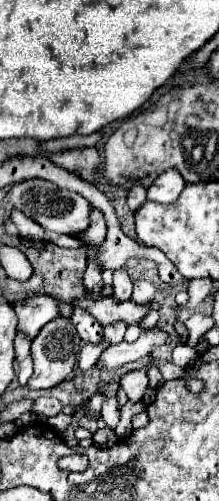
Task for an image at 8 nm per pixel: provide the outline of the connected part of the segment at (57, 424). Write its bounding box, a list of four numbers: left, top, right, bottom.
[48,412,72,433]

